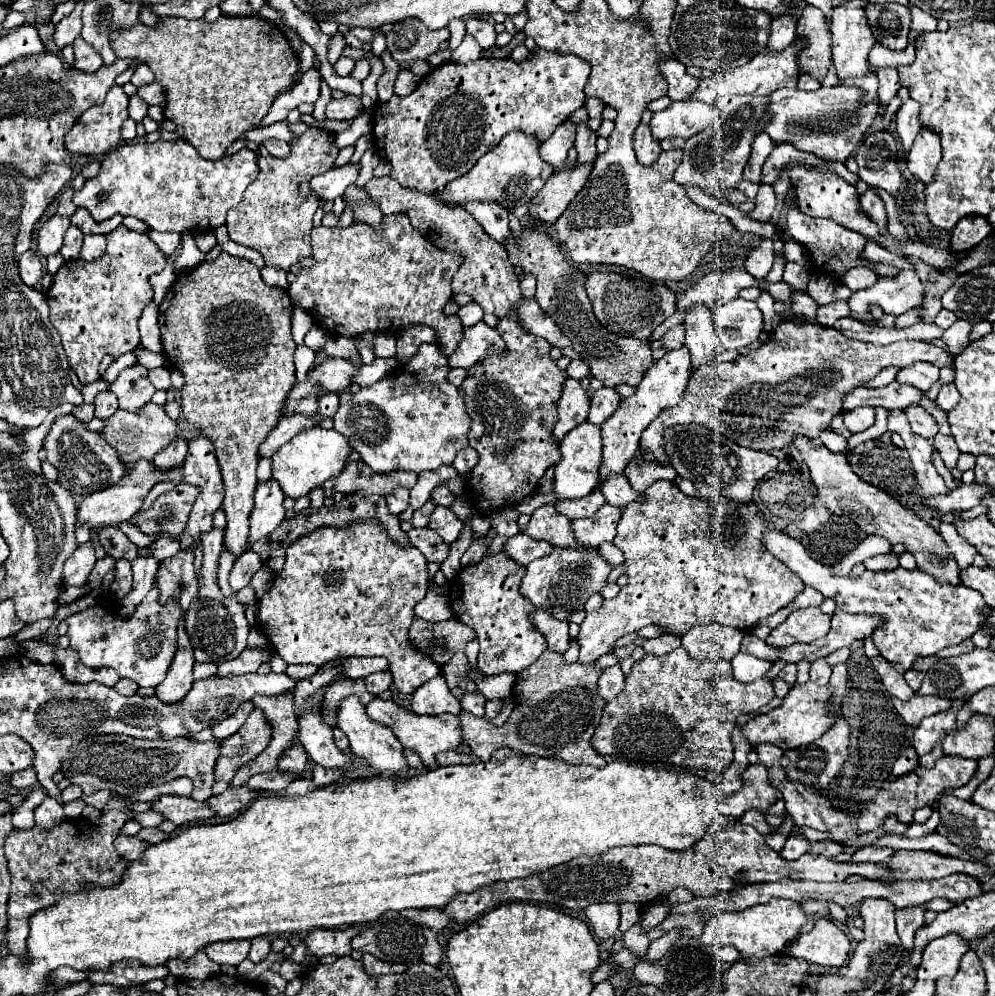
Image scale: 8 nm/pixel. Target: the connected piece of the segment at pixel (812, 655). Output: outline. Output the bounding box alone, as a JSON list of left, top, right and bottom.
[779,611,877,663]

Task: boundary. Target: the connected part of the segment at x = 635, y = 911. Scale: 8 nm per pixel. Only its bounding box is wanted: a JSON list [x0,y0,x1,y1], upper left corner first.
[619,903,641,933]

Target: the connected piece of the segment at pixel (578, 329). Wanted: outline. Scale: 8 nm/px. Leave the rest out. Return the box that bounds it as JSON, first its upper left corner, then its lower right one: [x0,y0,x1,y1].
[505,229,655,387]

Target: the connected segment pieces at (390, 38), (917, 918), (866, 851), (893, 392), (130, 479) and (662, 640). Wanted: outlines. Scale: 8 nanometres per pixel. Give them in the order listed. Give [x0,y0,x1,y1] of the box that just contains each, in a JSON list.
[[385,19,449,69],[897,907,923,951],[851,847,895,863],[843,381,921,409],[77,461,183,531],[643,635,681,655]]

